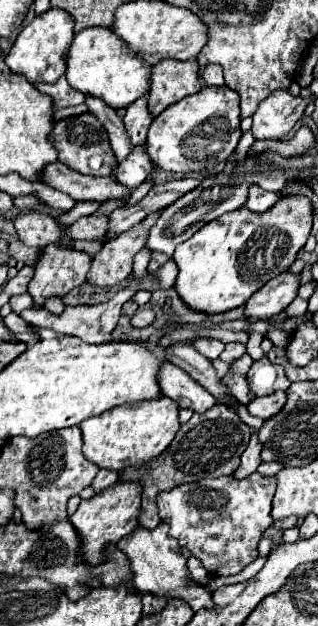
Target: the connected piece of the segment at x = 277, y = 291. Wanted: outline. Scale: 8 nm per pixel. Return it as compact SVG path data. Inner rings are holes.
M291 271L273 277L273 281L265 283L265 287L255 291L245 303L247 317L271 317L281 313L297 297L299 279L301 277Z

